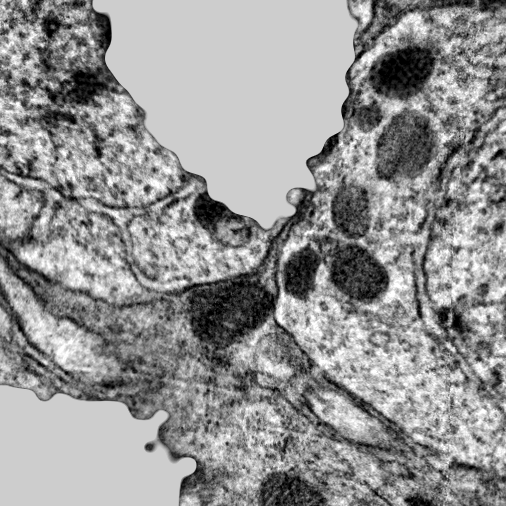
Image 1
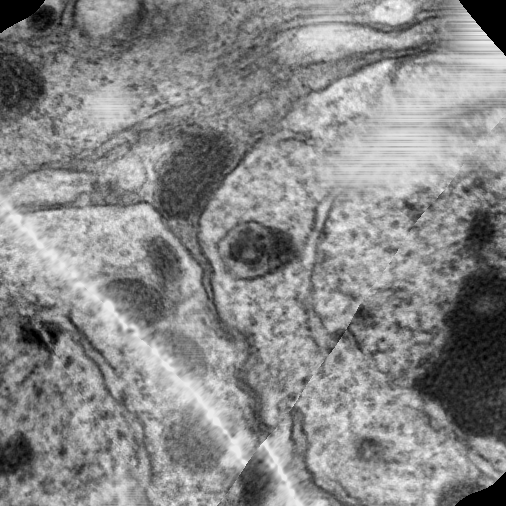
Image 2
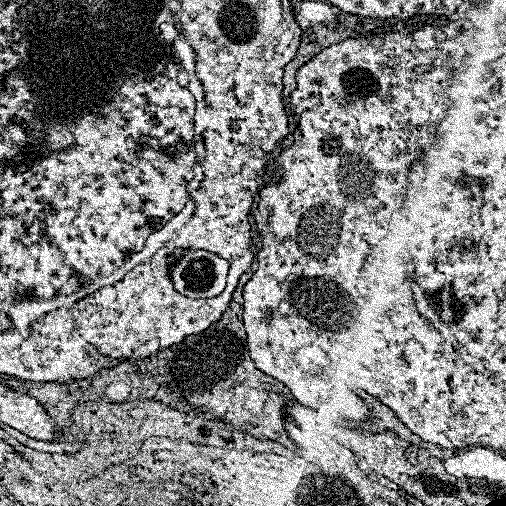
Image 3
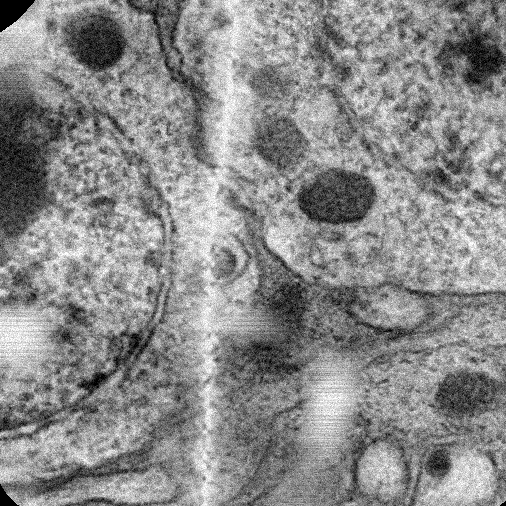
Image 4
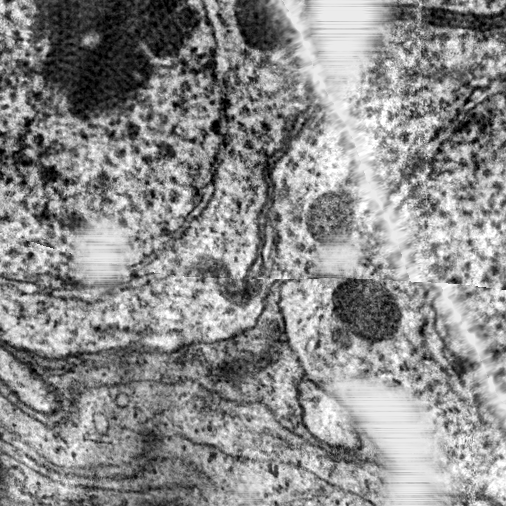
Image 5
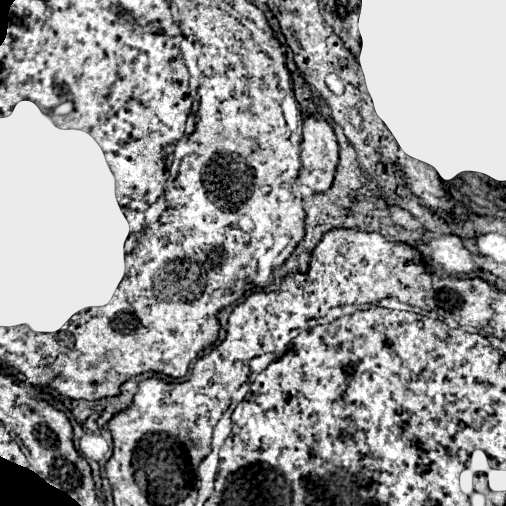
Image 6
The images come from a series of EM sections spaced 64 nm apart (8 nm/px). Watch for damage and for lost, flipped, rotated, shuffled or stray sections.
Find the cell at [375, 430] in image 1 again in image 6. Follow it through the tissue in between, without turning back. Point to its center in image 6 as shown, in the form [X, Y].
[319, 148]

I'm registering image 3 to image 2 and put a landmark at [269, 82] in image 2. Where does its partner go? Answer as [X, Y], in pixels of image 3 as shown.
[98, 414]

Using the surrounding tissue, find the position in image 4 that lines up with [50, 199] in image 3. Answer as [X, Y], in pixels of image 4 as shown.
[69, 304]

